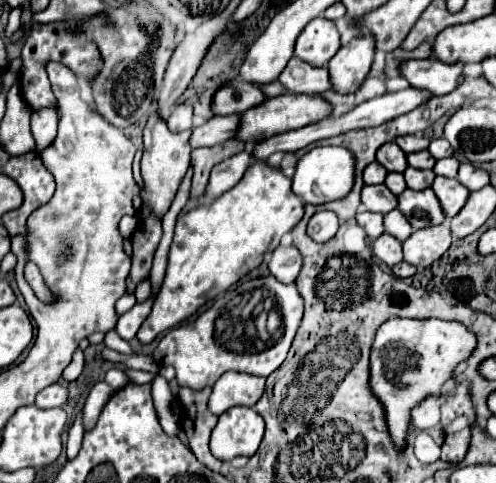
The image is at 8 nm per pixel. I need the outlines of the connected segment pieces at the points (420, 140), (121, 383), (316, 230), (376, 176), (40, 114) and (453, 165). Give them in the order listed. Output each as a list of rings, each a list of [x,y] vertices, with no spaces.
[[[405,135],[401,139],[395,139],[395,143],[409,155],[409,153],[417,153],[417,151],[427,149],[429,143],[431,143],[431,139],[421,137],[421,135]]]
[[[113,367],[111,371],[107,371],[105,381],[107,381],[115,391],[117,391],[117,389],[121,389],[121,387],[125,387],[125,385],[127,385],[127,375],[123,373],[123,369]]]
[[[319,211],[319,215],[313,215],[313,219],[309,221],[309,235],[323,243],[323,241],[329,241],[335,233],[337,233],[337,215],[333,211]]]
[[[371,163],[367,165],[365,173],[363,173],[363,179],[367,185],[377,185],[377,183],[383,183],[387,177],[387,169],[381,165],[381,163]]]
[[[43,107],[31,113],[31,133],[37,141],[37,151],[43,151],[53,143],[57,135],[57,109],[55,107]]]
[[[447,157],[447,159],[439,159],[435,163],[435,173],[437,175],[445,175],[445,177],[457,177],[457,171],[459,171],[459,159],[455,157]]]

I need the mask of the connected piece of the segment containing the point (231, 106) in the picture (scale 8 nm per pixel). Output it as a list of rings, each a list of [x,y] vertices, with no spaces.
[[[233,81],[221,87],[213,97],[213,113],[215,115],[233,115],[243,113],[251,107],[257,107],[265,101],[265,95],[259,87],[253,87],[245,81]]]

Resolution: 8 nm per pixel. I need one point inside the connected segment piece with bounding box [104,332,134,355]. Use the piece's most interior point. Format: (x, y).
(113, 341)

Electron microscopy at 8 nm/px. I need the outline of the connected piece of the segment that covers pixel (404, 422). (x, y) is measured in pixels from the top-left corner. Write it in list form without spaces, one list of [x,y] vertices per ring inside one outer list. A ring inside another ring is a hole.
[[[393,319],[377,329],[369,357],[369,389],[383,405],[395,451],[403,451],[407,445],[413,407],[427,397],[441,397],[441,387],[453,379],[457,365],[467,361],[475,347],[475,333],[459,321]]]

